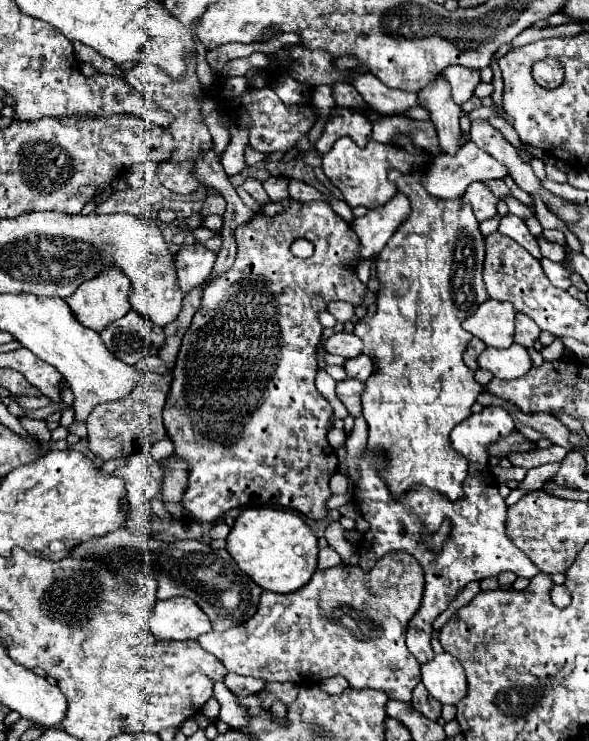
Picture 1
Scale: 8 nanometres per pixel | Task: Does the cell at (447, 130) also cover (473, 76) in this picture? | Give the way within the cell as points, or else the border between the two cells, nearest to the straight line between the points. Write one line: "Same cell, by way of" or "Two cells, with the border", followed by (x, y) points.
Two cells, with the border (439, 77), (445, 79), (445, 82), (449, 83), (450, 94), (452, 96), (453, 102), (456, 103), (457, 106), (461, 106)

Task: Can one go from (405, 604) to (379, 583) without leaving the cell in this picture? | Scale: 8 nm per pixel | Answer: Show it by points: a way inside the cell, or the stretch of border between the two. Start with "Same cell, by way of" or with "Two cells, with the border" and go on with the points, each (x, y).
Same cell, by way of (388, 601)

